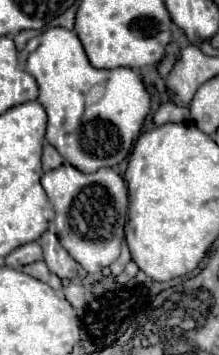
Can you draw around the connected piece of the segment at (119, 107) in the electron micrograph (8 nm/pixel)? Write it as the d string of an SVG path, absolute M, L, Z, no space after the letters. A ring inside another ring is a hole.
M48 28L40 36L32 38L20 54L20 64L38 82L38 88L40 88L38 102L44 106L47 114L46 140L74 168L90 174L104 166L106 168L118 166L130 154L134 138L140 134L140 128L150 112L150 94L136 70L120 66L120 68L114 68L112 76L110 76L110 70L94 68L88 62L78 36L66 28Z

